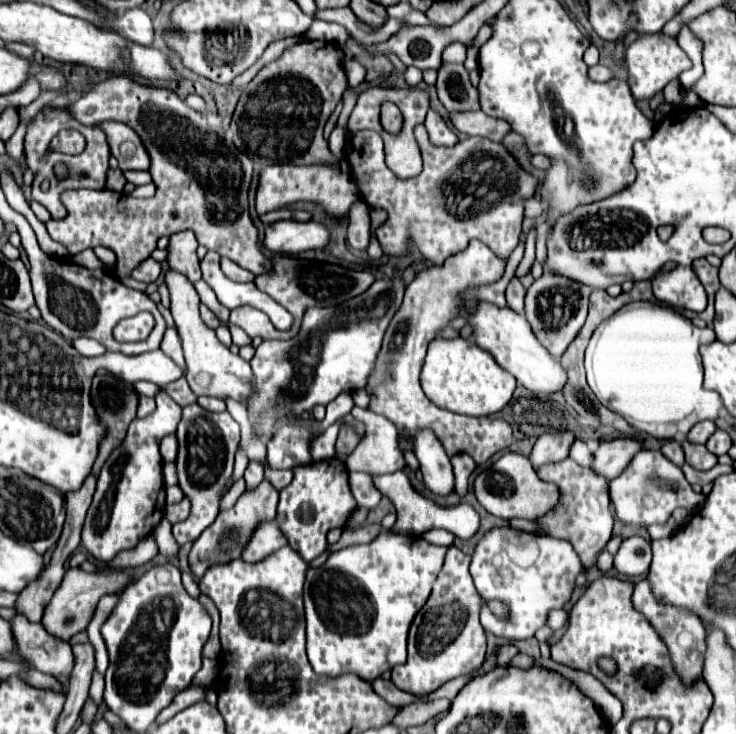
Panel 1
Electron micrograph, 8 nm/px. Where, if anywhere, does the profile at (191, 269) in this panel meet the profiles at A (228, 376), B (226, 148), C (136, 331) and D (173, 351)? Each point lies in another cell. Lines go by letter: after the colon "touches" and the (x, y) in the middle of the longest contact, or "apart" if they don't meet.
A: touches (183, 273)
B: touches (184, 230)
C: apart
D: apart

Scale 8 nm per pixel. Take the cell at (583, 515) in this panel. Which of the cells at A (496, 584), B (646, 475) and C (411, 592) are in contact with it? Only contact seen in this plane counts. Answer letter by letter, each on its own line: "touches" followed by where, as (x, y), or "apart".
A: touches (569, 542)
B: touches (609, 499)
C: apart

